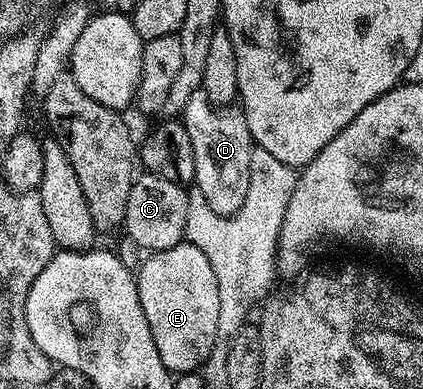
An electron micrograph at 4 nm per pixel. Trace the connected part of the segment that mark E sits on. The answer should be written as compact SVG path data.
M179 242L171 249L154 251L136 272L137 292L143 305L143 313L147 317L147 325L151 325L151 337L155 337L155 349L159 349L159 357L170 373L197 371L204 368L205 360L213 352L219 330L219 281L215 281L215 269L211 269L211 261L195 245Z

